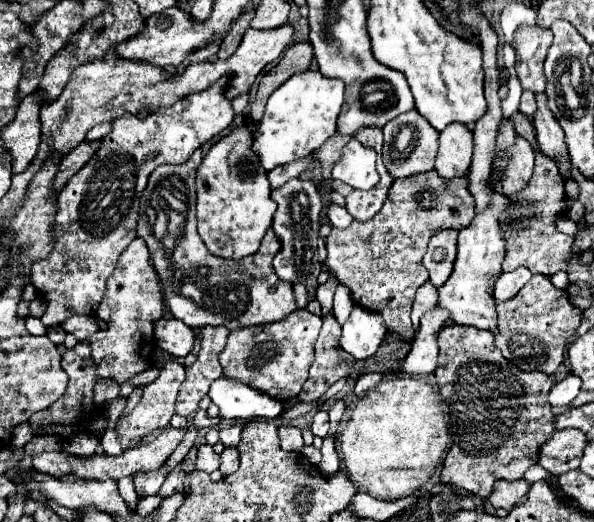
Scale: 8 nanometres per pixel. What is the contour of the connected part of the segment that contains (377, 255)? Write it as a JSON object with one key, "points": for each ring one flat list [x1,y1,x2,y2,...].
{"points":[[430,170,424,174,416,174,404,180,394,180,388,198,384,202,384,208,366,222,352,222,348,228,332,228,332,234,326,238,326,250,328,250,328,268,334,270,336,278,350,288,350,294,354,298,354,304,378,312,384,322,388,324,388,330,394,334,400,334,404,340,412,342,414,338,414,326,410,322,410,308,416,290,428,280,428,272,422,266,422,256,426,252,428,240,434,232,444,228,460,230,470,224,474,216,474,204,472,194,468,192,468,174,458,176,458,180,444,180,438,176,438,172]]}

